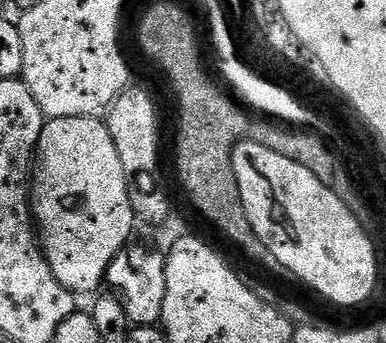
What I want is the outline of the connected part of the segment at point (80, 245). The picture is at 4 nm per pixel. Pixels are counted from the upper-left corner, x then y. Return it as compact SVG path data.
M51 118L46 121L37 141L35 165L31 170L31 213L41 251L45 253L51 272L55 272L55 280L59 280L63 288L72 290L74 295L92 295L100 291L109 265L112 267L118 254L130 245L135 202L131 196L129 199L127 183L115 142L102 119Z

